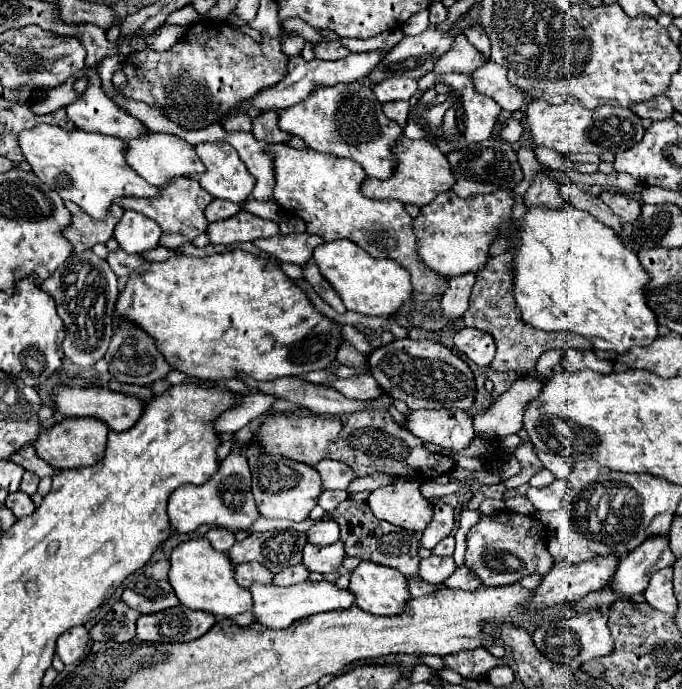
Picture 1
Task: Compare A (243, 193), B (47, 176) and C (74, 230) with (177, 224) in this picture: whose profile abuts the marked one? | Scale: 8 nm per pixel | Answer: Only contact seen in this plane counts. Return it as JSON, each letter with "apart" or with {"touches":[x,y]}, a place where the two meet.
{"A":{"touches":[200,185]},"B":{"touches":[138,196]},"C":{"touches":[119,205]}}

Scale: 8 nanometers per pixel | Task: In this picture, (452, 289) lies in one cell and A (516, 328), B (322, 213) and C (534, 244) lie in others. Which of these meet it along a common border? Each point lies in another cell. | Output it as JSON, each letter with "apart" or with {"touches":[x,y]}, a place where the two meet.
{"A":{"touches":[470,295]},"B":{"touches":[446,286]},"C":"apart"}

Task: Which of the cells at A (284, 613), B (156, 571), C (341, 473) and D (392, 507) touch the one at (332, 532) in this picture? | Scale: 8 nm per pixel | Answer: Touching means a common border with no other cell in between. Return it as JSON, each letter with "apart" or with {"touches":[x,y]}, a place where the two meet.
{"A":"apart","B":"apart","C":"apart","D":"apart"}

